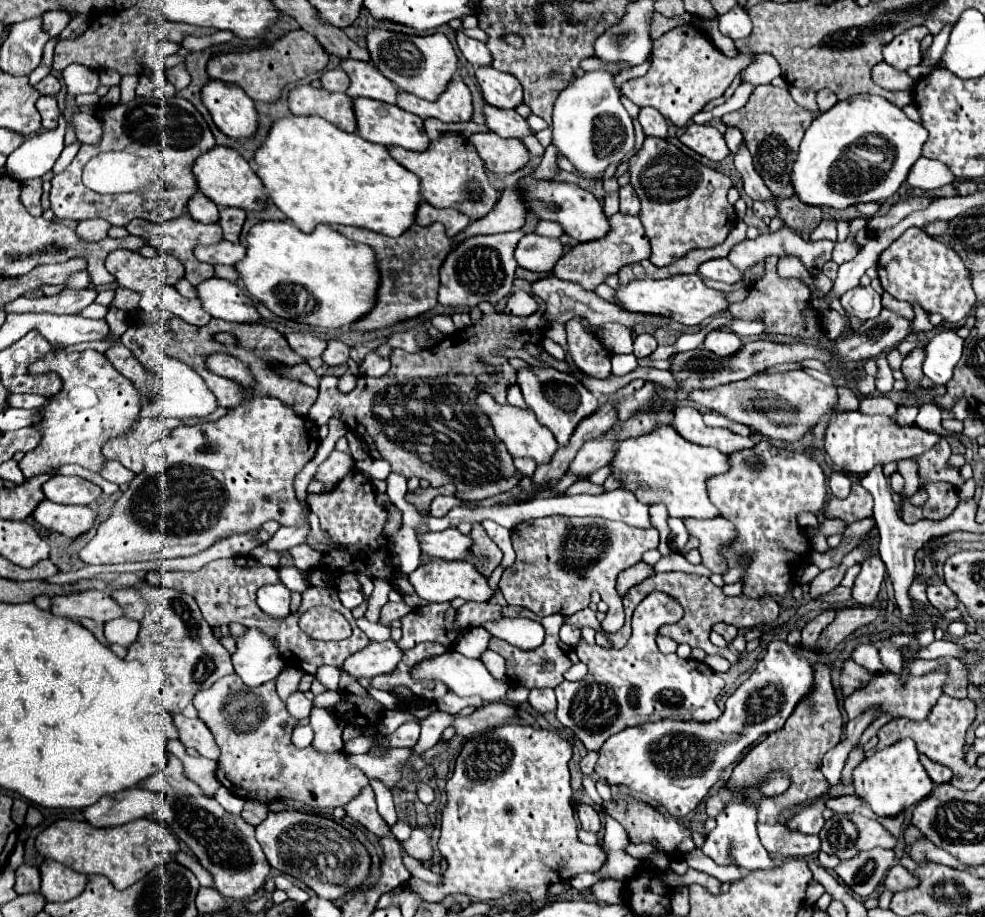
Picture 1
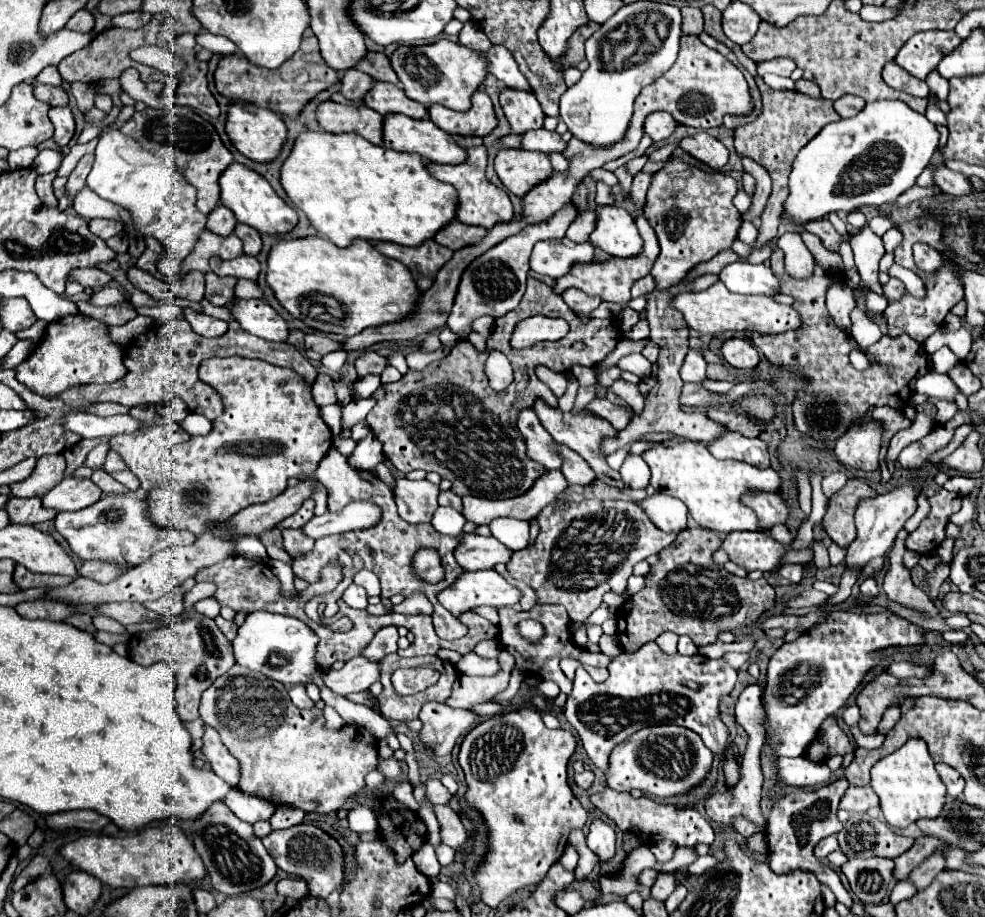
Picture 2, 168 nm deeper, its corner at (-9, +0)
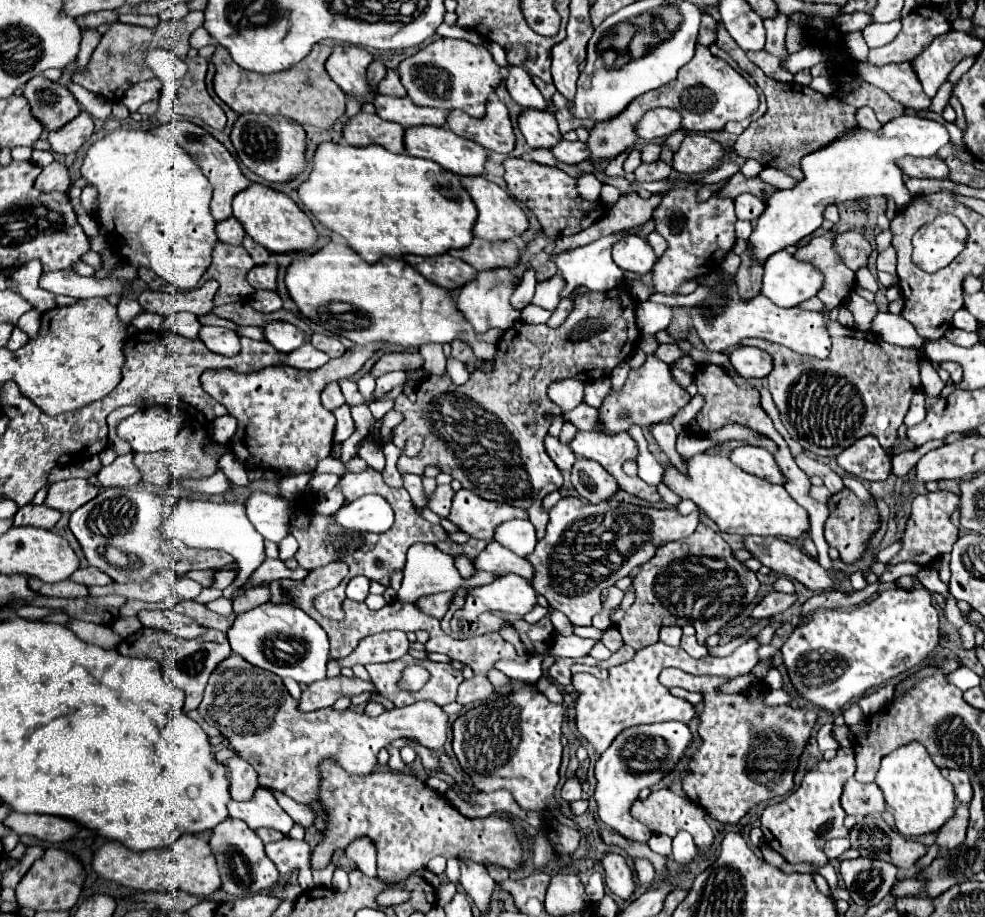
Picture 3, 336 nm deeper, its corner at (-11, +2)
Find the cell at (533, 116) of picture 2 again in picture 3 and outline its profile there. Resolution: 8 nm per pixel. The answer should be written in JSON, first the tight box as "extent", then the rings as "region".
{"extent":[518,110,562,150],"region":[[[524,110],[518,118],[518,128],[530,148],[550,150],[562,138],[556,118],[550,112],[542,110]]]}

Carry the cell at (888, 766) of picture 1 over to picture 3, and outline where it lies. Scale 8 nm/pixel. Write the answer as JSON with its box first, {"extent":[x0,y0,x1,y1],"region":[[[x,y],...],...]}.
{"extent":[876,744,956,836],"region":[[[906,744],[890,752],[878,770],[876,784],[884,792],[888,810],[896,820],[896,828],[902,836],[922,836],[938,832],[952,816],[956,794],[952,784],[940,774],[940,768],[932,762],[922,744]]]}

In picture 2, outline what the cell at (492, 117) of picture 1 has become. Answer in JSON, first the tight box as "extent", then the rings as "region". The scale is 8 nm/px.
{"extent":[522,130,564,152],"region":[[[530,130],[528,134],[522,134],[522,148],[524,150],[540,150],[540,152],[562,152],[564,150],[564,142],[556,132],[550,130]]]}

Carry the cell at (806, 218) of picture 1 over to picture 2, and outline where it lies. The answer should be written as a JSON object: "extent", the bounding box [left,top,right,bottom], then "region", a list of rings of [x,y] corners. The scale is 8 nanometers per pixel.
{"extent":[804,218,842,252],"region":[[[820,218],[818,222],[806,222],[804,228],[806,228],[808,232],[816,234],[816,236],[824,242],[824,246],[826,246],[828,250],[838,252],[838,244],[840,244],[842,236],[830,226],[830,220],[828,220],[828,218]]]}

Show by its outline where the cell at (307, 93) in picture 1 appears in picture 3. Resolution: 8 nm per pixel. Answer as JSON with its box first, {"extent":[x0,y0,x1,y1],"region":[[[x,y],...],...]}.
{"extent":[344,112,406,154],"region":[[[360,112],[358,116],[354,116],[346,130],[344,130],[344,140],[350,146],[370,146],[370,144],[378,144],[382,148],[388,148],[394,154],[404,154],[404,132],[406,128],[402,128],[400,124],[382,120],[378,114],[366,114]]]}

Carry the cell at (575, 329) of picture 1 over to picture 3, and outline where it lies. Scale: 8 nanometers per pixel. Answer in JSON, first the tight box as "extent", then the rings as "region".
{"extent":[650,424,686,474],"region":[[[654,424],[650,426],[658,446],[662,448],[662,452],[670,458],[670,462],[683,474],[686,474],[686,466],[684,460],[680,458],[680,454],[676,452],[676,438],[678,438],[678,432],[672,428],[672,424]]]}

